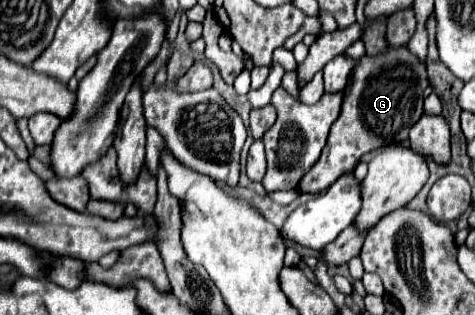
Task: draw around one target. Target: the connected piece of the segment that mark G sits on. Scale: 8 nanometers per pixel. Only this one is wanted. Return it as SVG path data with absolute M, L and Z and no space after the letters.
M390 47L376 57L364 55L362 65L358 65L358 69L354 69L350 77L342 113L330 129L328 143L322 149L322 157L302 177L302 181L296 187L298 193L322 193L340 175L354 171L362 155L392 143L406 141L408 131L422 115L426 87L426 67L406 47Z

